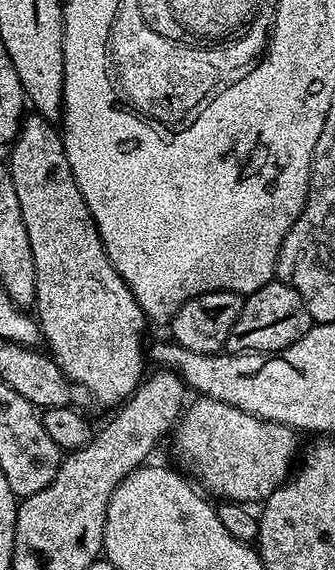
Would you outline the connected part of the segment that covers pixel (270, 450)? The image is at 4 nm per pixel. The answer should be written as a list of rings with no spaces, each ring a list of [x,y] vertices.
[[[198,396],[195,399],[194,403],[191,401],[185,407],[172,434],[174,450],[178,453],[179,464],[177,465],[191,479],[199,478],[212,493],[219,494],[219,499],[227,503],[251,504],[250,502],[255,502],[255,504],[261,504],[265,502],[268,496],[272,496],[274,490],[277,490],[287,478],[291,477],[296,466],[296,459],[300,454],[299,435],[289,426],[257,418],[227,402],[205,396]]]

